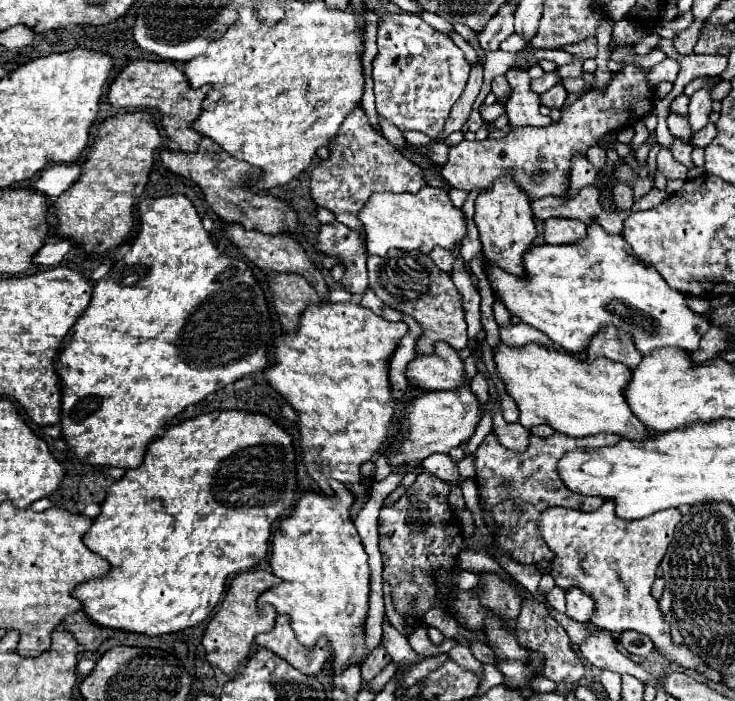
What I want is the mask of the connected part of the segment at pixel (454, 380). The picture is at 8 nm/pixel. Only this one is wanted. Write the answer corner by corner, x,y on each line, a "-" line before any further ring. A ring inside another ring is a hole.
436,342
434,354
416,356
408,362
406,378
418,390
452,390
466,384
458,352
444,342

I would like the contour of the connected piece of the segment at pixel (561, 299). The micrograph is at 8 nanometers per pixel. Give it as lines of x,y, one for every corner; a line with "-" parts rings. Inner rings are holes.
590,222
586,238
576,240
572,244
562,246
532,246
522,256
524,276
510,274
502,270
500,266
494,266
492,262
486,264
486,276
490,282
490,288
494,296
498,294
500,302
508,308
512,316
518,316
524,324
540,328
546,336
560,344
566,352
582,352
588,348
590,338
598,332
600,326
614,324
616,328
626,328
632,334
632,340
636,348
642,354
650,354
654,348
684,348
686,352
692,352
698,348
700,338
708,330
708,318
694,314
686,306
686,296
682,292
672,290
666,280
650,266
640,262
628,244
624,244
624,238
618,234
608,234
604,228
596,222

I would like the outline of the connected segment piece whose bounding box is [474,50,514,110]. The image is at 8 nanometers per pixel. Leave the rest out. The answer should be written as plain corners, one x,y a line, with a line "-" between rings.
496,50
496,52
488,52
486,54
486,66
484,66
484,84
482,84
482,90
474,102
474,110
480,108
480,104
484,104
484,98
486,94
490,92
490,80
498,74
506,74
506,70
512,66
514,62
514,54
508,54
508,52
502,52
502,50

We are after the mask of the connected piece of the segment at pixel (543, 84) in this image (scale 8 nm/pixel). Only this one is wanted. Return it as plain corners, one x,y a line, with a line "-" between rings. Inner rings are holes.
554,70
554,72
546,72
542,78
538,78
538,80
532,80
532,90
536,90
538,94
542,94
542,92
546,92
546,90
550,90
554,84
558,84
560,82
560,78
558,78
558,70

